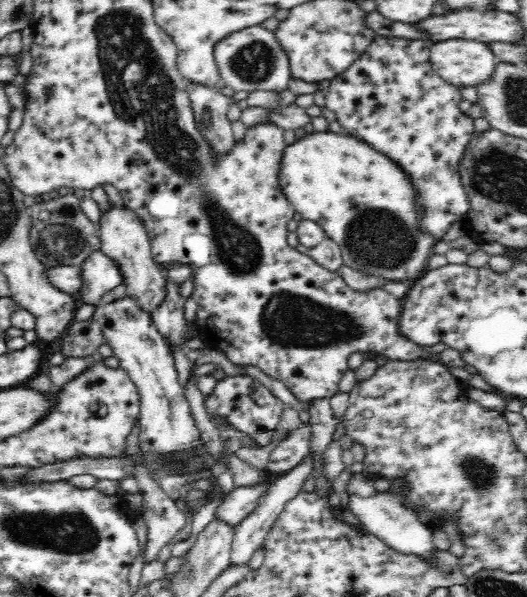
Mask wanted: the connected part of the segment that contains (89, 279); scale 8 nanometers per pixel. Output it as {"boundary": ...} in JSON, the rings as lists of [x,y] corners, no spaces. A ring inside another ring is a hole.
{"boundary":[[[97,250],[92,252],[81,264],[81,291],[79,296],[81,302],[84,304],[91,304],[92,306],[99,306],[100,299],[106,292],[117,288],[119,284],[123,284],[121,276],[121,269],[113,259],[109,258],[104,252]]]}

